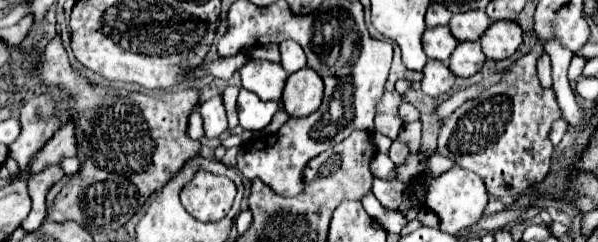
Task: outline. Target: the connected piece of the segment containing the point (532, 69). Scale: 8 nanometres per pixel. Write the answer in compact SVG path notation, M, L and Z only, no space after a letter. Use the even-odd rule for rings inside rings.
M534 44L534 48L520 56L516 62L512 62L500 82L494 86L482 90L476 98L466 100L460 108L456 108L440 126L438 132L438 154L448 156L454 160L460 168L472 170L478 174L488 188L488 194L494 198L506 198L506 196L518 196L526 192L530 186L540 184L548 170L550 170L550 158L554 152L554 146L548 138L548 132L552 124L562 116L560 106L556 102L552 88L542 88L538 74L536 74L536 60L542 56L540 44Z

